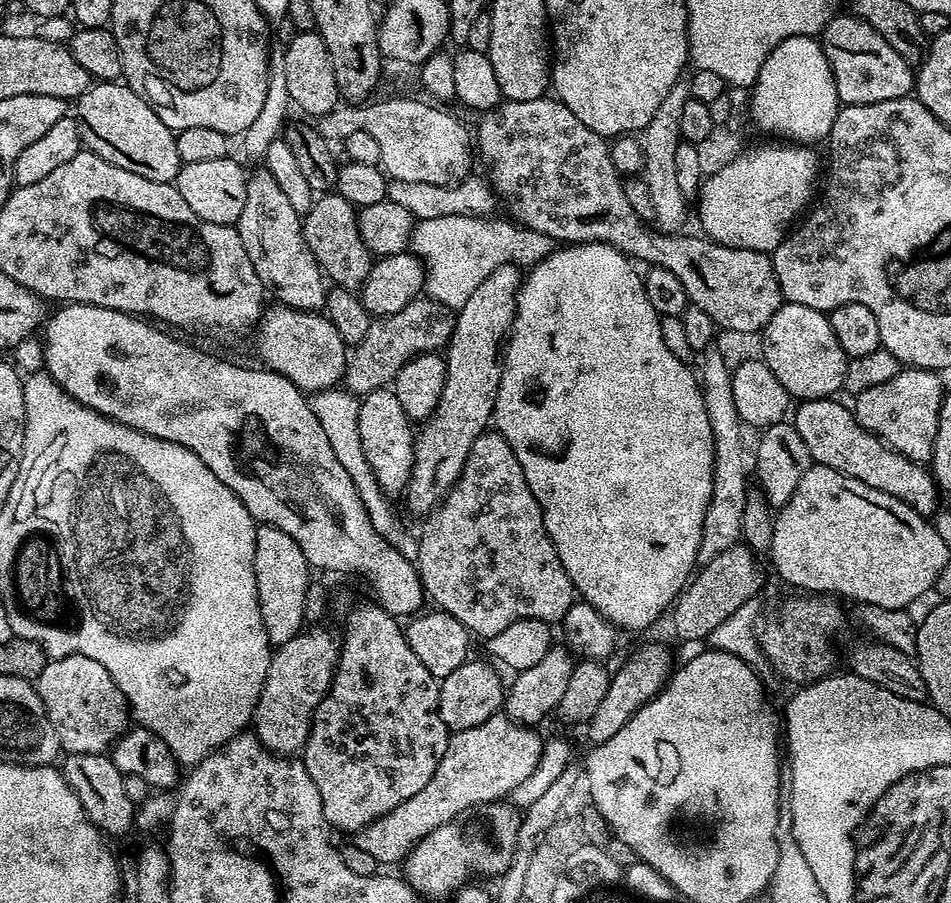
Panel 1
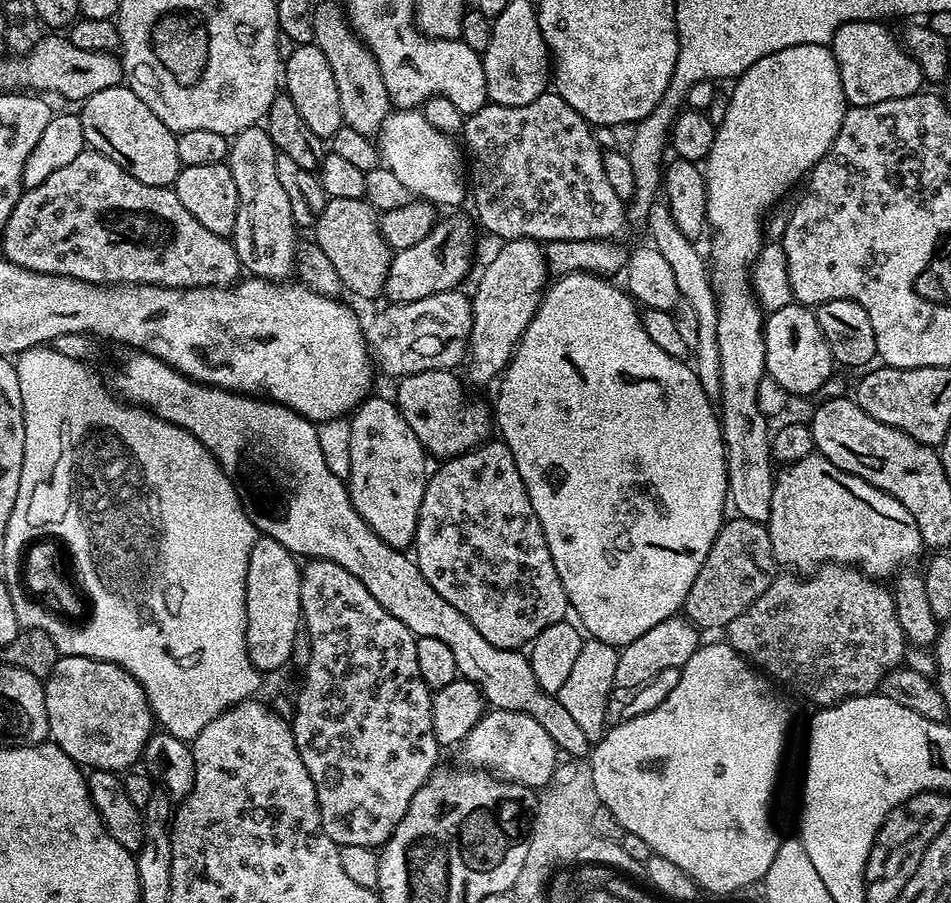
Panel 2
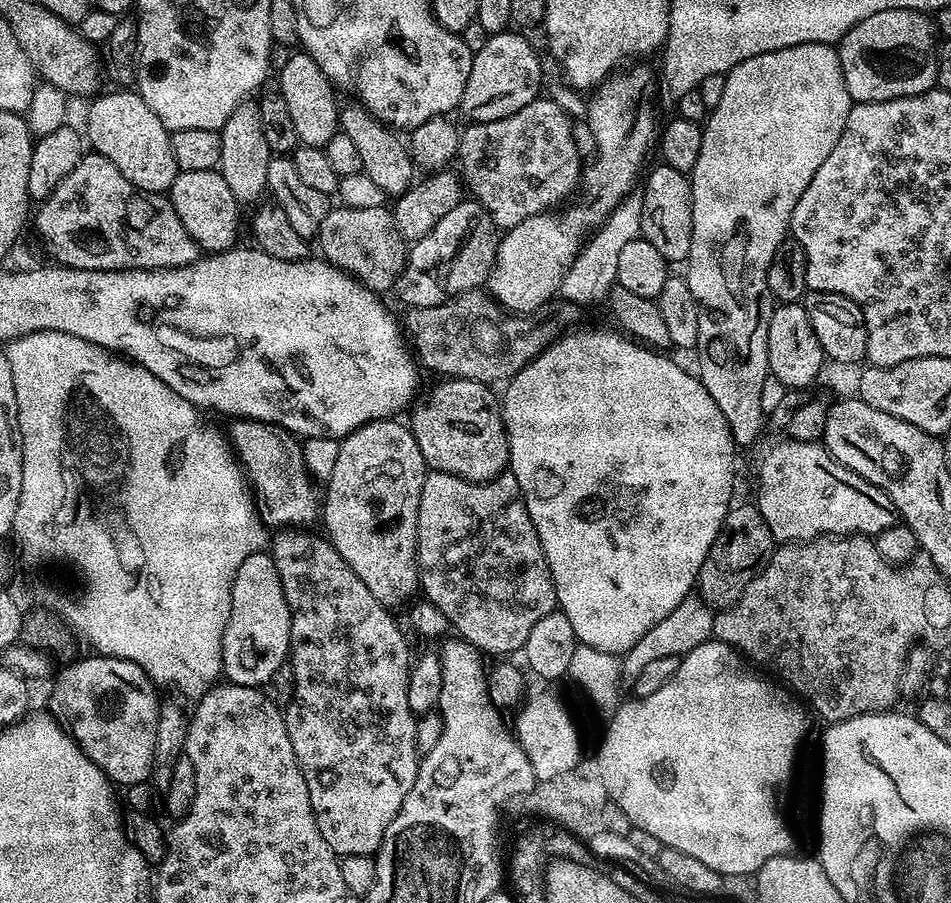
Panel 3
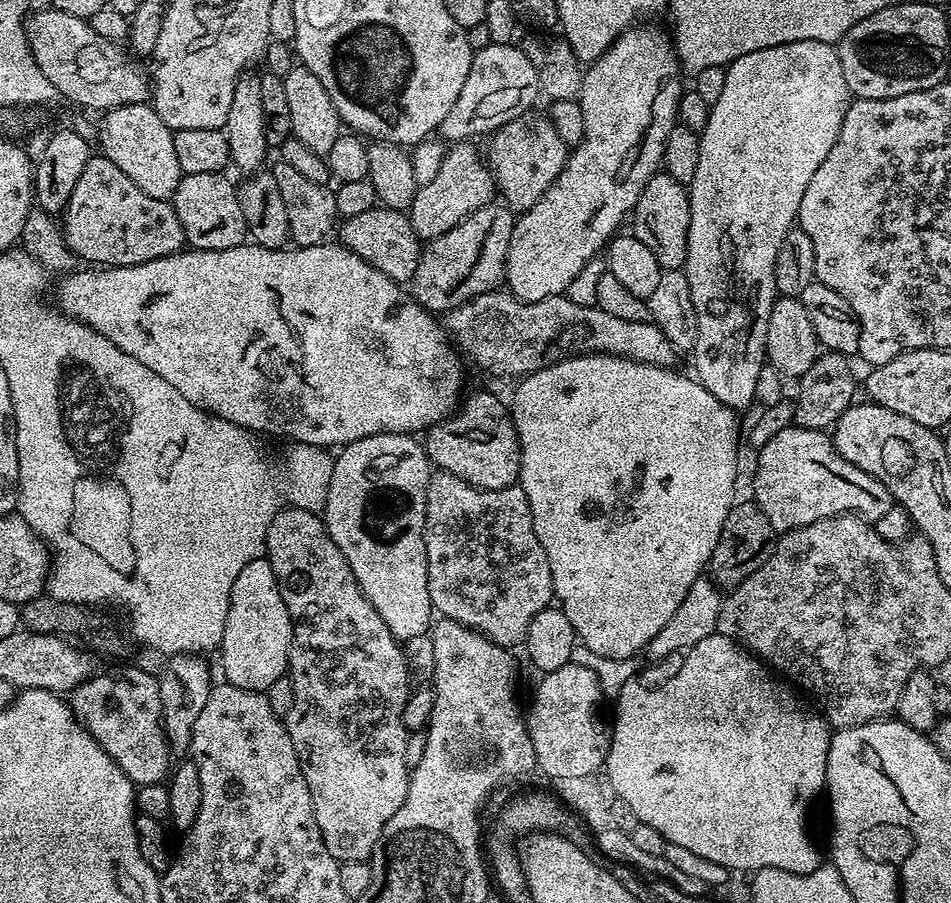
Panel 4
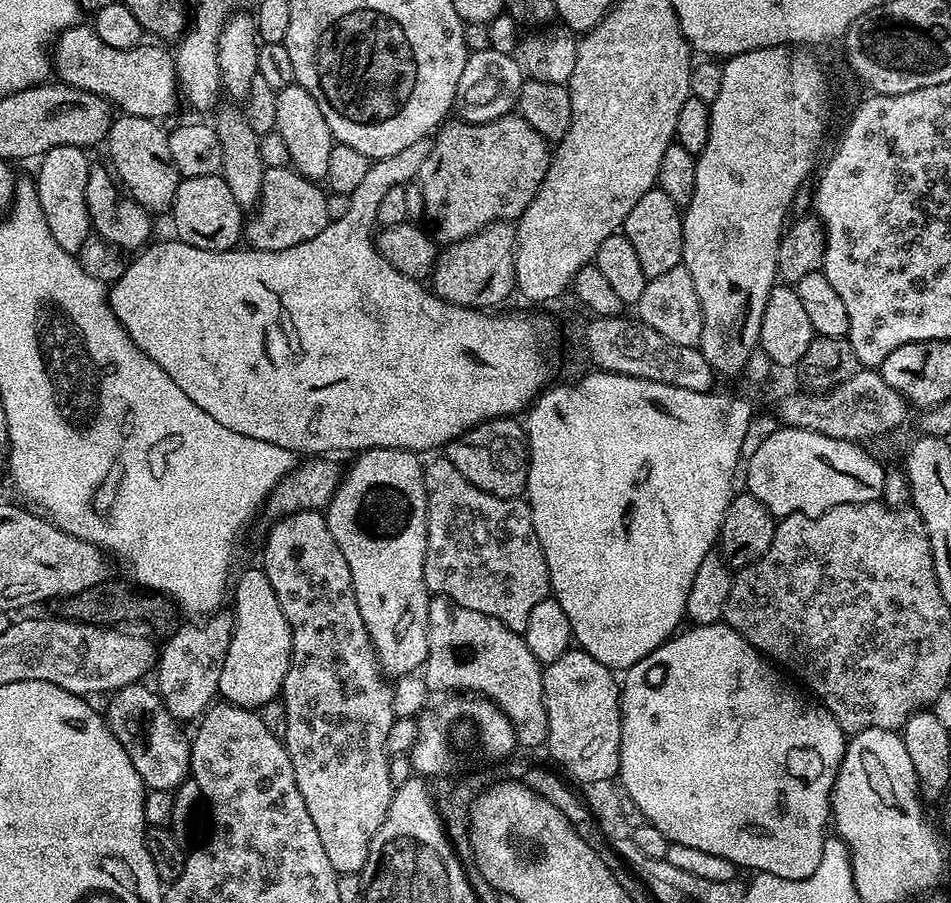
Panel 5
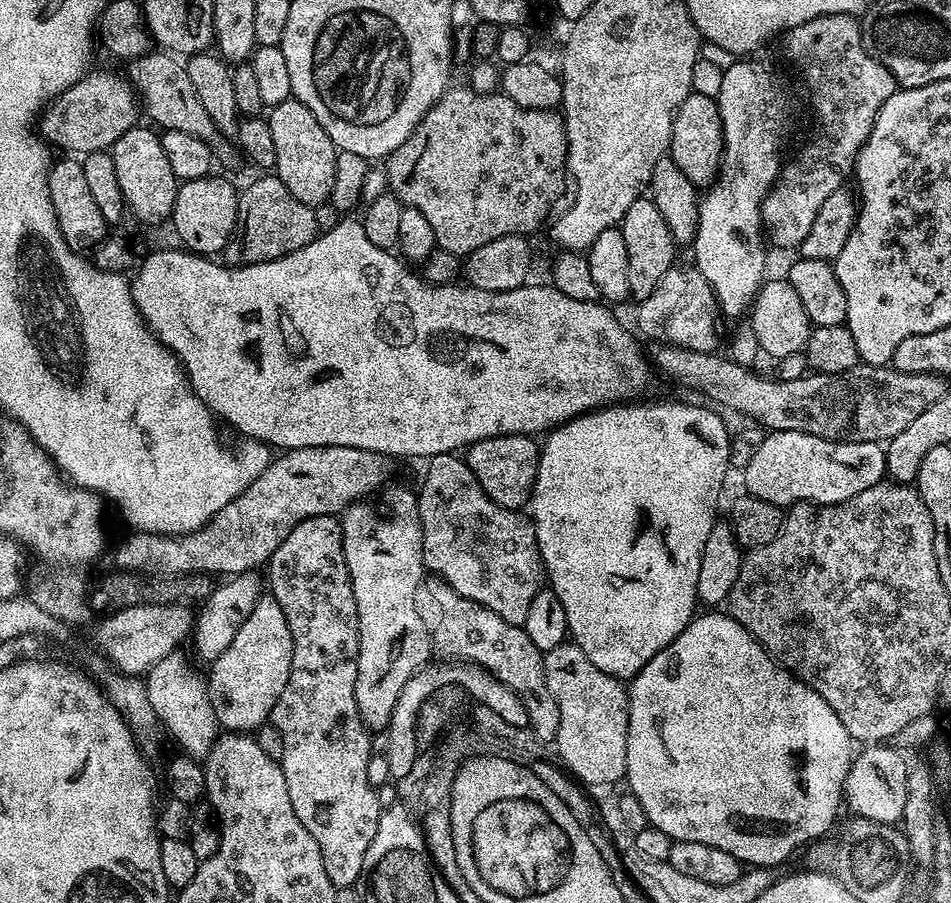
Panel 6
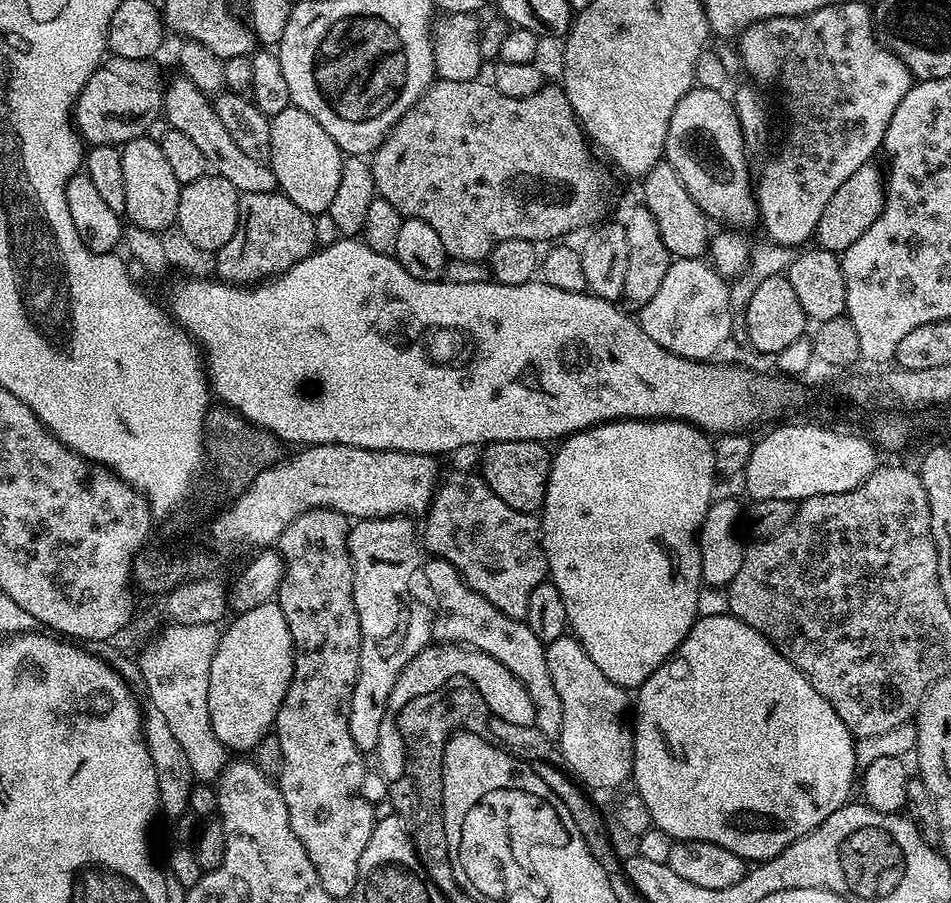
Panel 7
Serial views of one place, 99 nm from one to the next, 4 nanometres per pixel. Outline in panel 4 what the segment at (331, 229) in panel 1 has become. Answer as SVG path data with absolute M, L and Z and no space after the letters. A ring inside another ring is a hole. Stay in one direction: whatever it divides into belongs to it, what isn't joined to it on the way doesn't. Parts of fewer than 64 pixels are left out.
M383 206L370 208L365 213L345 219L339 225L338 240L351 252L358 254L358 258L370 262L374 270L380 270L401 286L407 285L414 270L418 270L422 241L416 235L414 226L408 221L407 212L390 210Z

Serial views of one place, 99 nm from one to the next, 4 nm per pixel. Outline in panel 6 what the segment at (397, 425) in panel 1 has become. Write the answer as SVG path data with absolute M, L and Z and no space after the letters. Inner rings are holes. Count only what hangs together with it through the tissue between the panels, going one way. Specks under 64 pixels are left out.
M388 482L363 500L353 500L340 520L340 541L352 579L360 631L356 701L360 716L372 730L387 729L406 682L434 656L429 625L424 625L416 605L416 591L421 591L426 576L416 498L417 493L406 485Z

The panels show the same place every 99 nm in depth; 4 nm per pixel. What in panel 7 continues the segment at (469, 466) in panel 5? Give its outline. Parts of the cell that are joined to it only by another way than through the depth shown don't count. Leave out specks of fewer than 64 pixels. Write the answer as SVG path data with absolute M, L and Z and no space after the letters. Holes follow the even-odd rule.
M503 440L483 445L480 456L479 475L506 502L506 506L514 506L514 510L539 513L544 506L548 475L552 469L552 456L545 445L538 440Z

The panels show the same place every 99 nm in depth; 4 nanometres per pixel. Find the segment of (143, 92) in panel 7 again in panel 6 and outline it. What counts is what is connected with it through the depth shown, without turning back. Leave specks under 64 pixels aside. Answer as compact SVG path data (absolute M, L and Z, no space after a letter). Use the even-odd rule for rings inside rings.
M95 70L89 71L83 78L78 82L74 82L74 86L70 86L62 94L58 94L53 100L49 100L46 107L39 113L38 116L38 132L41 137L53 149L61 148L61 153L64 154L87 154L89 152L103 152L105 150L111 149L114 142L118 142L118 138L122 138L122 134L126 134L126 130L137 127L138 120L136 120L136 108L138 112L138 97L129 81L125 79L123 75L115 76L112 72L95 72Z

